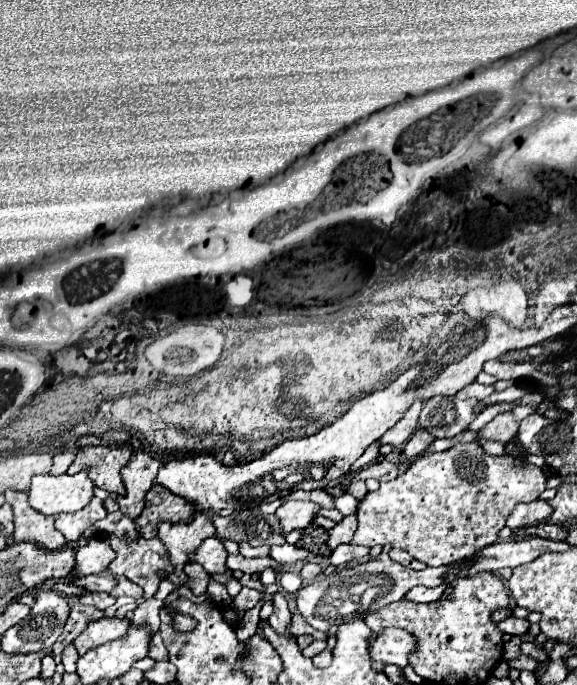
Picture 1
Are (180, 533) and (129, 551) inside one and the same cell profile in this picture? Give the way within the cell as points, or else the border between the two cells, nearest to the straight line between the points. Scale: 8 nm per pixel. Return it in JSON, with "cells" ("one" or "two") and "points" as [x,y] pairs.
{"cells":"two","points":[[157,537],[165,546],[170,564],[173,566],[173,572],[165,575],[165,579]]}

